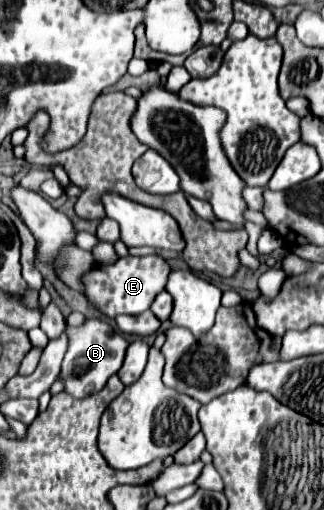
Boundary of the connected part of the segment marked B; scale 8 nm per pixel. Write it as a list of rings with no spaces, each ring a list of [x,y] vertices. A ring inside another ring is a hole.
[[[87,318],[81,326],[75,328],[67,326],[67,338],[69,338],[69,348],[61,364],[61,378],[65,382],[65,390],[71,396],[85,398],[101,390],[109,380],[109,376],[119,372],[129,342],[123,336],[119,336],[107,322],[95,318]]]

